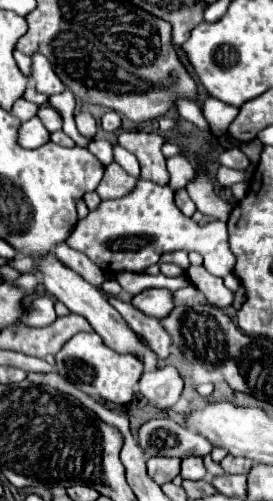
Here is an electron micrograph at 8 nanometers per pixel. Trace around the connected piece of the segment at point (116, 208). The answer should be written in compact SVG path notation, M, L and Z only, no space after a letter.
M140 178L128 196L118 200L106 200L98 210L90 212L88 218L78 220L74 232L66 244L74 250L84 252L104 272L144 272L144 268L158 264L160 256L172 250L198 250L204 258L204 266L214 276L226 276L234 272L236 256L228 248L226 224L214 222L198 226L192 218L186 218L174 204L174 192L170 186L158 186Z

